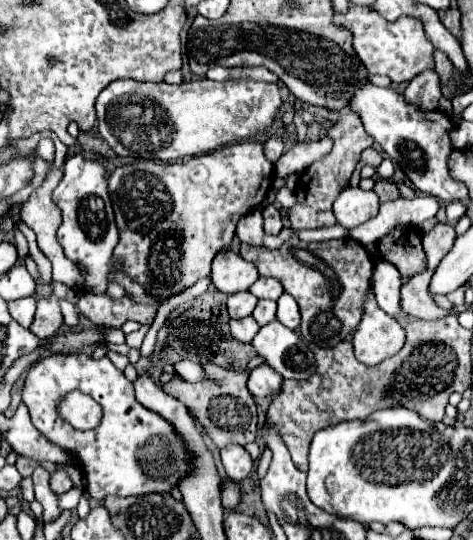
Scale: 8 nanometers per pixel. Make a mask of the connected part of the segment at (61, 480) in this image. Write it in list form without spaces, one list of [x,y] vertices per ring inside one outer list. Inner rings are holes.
[[[56,464],[56,472],[52,474],[50,478],[50,486],[56,494],[62,494],[62,492],[68,492],[72,488],[72,480],[68,476],[68,472],[64,470],[64,464]]]

